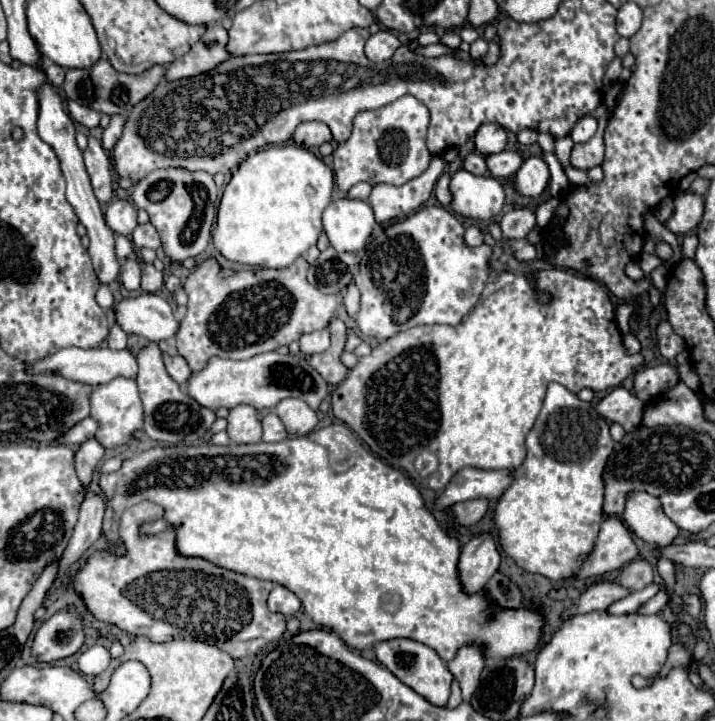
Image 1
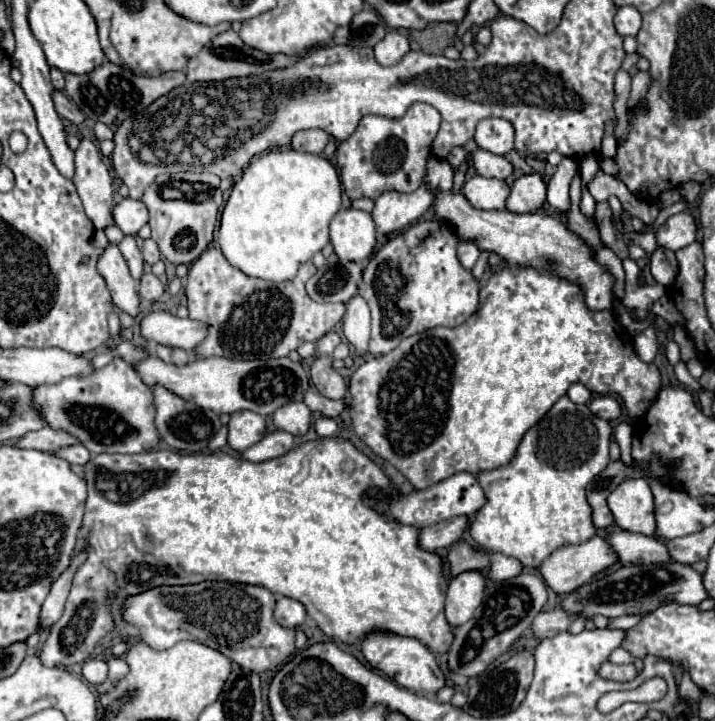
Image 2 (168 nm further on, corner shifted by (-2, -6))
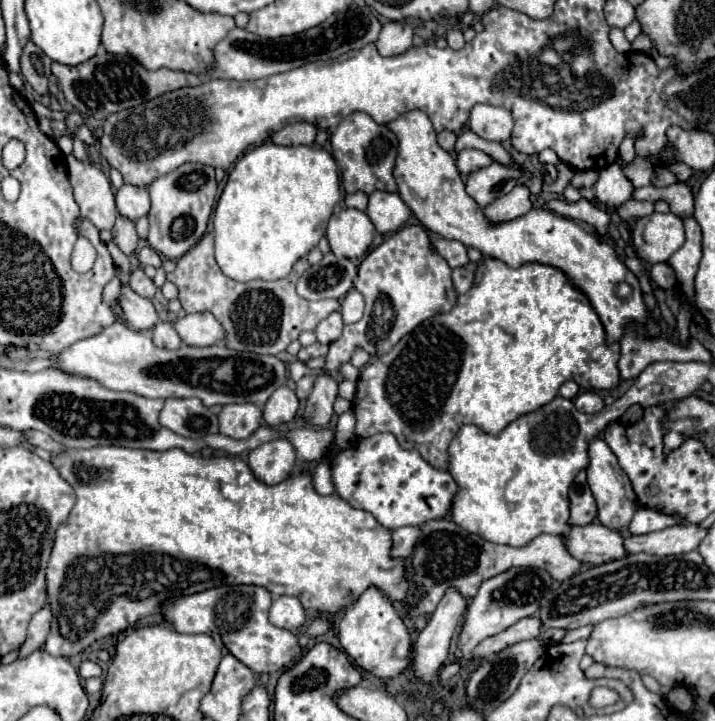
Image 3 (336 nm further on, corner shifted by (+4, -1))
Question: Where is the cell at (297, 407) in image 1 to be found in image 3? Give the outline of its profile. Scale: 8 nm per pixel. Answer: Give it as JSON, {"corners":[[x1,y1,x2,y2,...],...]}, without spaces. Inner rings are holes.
{"corners":[[283,384,283,388,277,388,269,396,269,400,263,408,263,420,269,426,283,426,295,418,297,408,299,408,299,400,297,400,295,392]]}

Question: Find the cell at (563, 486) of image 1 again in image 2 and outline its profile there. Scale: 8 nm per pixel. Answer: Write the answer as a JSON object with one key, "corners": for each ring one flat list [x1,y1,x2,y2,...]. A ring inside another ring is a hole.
{"corners":[[563,395,551,411,525,433,509,465,477,475,481,487,485,489,487,503,477,511,475,521,469,525,471,537,487,551,519,559,527,569,537,569,541,561,545,561,545,557,559,547,581,545,581,541,595,537,597,529,593,525,593,513,589,513,589,501,585,501,585,485,589,485,589,481,593,481,593,477,607,467,609,445,605,443,609,443,609,439,611,425,607,421,593,415,587,405,577,405]]}

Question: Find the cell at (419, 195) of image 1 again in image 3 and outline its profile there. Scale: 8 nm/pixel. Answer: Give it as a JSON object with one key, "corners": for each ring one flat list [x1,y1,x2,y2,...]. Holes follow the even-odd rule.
{"corners":[[373,192,369,196,367,216,379,234,391,234,391,232,397,232,407,222,407,218,411,216,411,210,401,200,399,194]]}

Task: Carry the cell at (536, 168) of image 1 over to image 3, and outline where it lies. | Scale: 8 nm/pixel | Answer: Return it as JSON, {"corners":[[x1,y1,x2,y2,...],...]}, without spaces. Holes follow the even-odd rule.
{"corners":[[517,184,507,196,501,196,493,204,489,204,483,210,483,216,491,224,501,224,501,222,507,222,507,220,515,220,515,218,527,214,529,210,531,210,529,190,527,190,527,186]]}

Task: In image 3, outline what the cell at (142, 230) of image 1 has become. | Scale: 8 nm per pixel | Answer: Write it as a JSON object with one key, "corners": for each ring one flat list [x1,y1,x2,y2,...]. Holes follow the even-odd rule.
{"corners":[[149,246,141,248,139,262,141,262,141,266,155,266,155,268,161,268,161,264,163,264,161,262,161,256,153,248,149,248]]}

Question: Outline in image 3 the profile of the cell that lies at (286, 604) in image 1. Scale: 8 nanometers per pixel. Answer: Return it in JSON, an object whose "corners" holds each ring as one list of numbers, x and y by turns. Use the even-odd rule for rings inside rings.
{"corners":[[279,596,271,604,269,622,277,628,295,630,305,624,305,610,295,596]]}

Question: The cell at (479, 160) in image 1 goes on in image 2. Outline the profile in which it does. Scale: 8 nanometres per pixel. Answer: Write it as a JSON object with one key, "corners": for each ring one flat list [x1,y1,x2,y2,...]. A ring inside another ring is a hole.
{"corners":[[455,147,451,153,449,153,449,157,447,157,447,161,449,161,449,165,453,167,453,169,457,169,465,159,467,159,467,151,463,149,463,147]]}

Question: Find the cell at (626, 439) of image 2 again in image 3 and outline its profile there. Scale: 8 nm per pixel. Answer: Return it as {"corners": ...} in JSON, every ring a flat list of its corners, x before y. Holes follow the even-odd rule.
{"corners":[[639,508,629,524,629,532,631,534,649,534,649,532,657,532,669,526,679,524,679,516,665,516,657,510,649,510,649,508]]}

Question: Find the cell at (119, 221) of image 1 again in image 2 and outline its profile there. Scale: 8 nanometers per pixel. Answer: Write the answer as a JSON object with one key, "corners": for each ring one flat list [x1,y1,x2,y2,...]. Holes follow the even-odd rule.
{"corners":[[127,197,115,205,113,221,125,235,137,235,137,231,147,223,147,209,141,201]]}

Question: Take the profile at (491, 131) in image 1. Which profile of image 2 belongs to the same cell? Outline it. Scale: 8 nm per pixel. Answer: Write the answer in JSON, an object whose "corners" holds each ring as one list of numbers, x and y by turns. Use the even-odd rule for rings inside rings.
{"corners":[[499,117,483,119,475,131,475,143,495,155,505,155,513,149,513,125]]}

